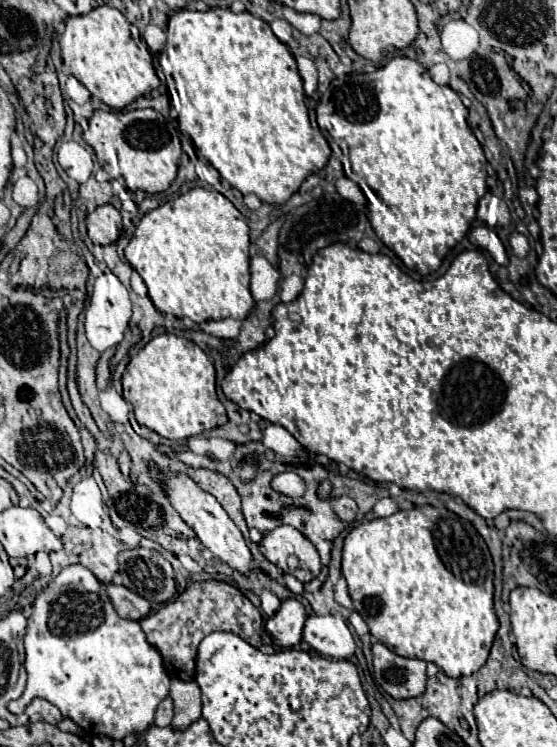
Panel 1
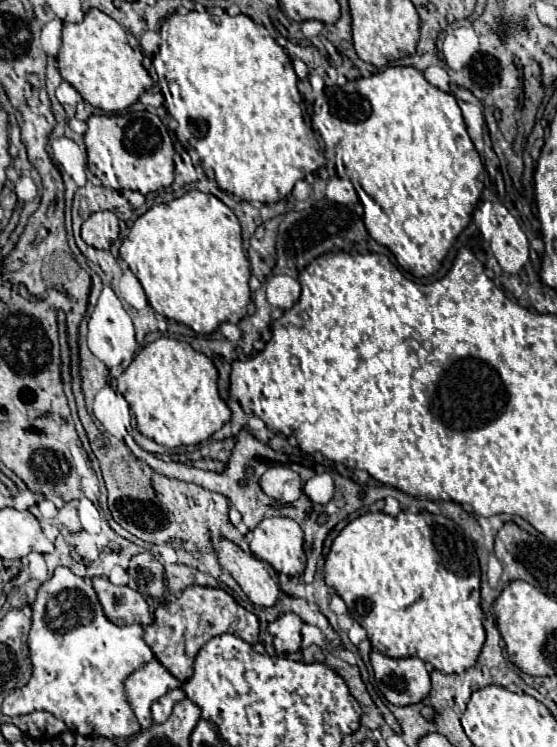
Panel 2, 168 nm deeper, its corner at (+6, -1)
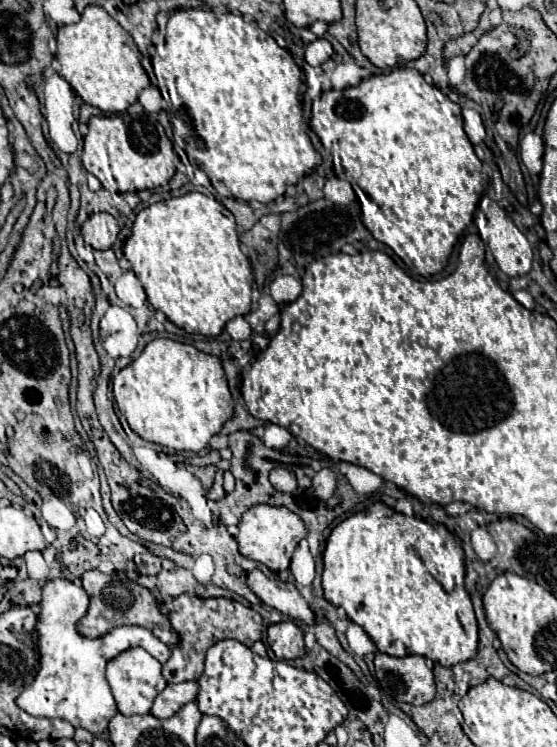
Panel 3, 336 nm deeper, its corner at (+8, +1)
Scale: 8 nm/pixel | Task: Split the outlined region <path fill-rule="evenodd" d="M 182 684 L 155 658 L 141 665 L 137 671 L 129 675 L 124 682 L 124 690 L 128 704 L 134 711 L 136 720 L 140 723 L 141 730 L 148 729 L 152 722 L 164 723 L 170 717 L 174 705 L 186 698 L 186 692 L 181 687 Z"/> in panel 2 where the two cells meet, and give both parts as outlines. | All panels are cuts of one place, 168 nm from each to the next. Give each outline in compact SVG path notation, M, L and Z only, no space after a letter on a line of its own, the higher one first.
M155 658L129 675L124 682L124 690L141 730L148 729L152 725L152 703L182 684Z
M178 686L155 700L151 705L153 723L164 723L172 714L174 705L183 701L184 698L186 698L186 692L182 690L181 686Z

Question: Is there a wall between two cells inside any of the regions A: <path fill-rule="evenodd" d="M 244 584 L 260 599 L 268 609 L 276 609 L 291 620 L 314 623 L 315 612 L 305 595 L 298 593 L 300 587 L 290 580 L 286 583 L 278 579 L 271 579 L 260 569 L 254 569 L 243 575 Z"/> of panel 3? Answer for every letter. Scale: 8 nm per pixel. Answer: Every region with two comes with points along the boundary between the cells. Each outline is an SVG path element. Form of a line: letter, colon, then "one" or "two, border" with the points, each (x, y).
A: one

